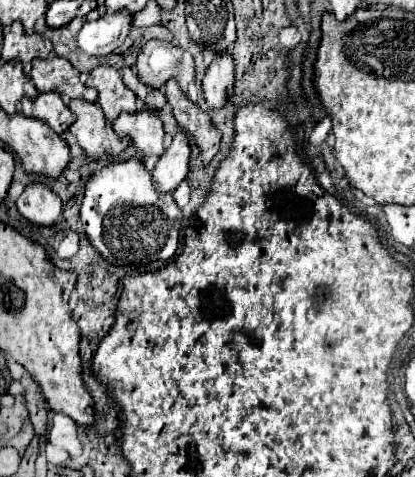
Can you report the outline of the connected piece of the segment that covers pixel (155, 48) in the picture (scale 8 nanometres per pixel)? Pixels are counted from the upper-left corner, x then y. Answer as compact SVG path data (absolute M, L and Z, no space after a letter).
M149 41L139 53L137 75L145 85L155 89L165 85L167 79L175 77L179 87L187 91L187 83L195 77L195 65L191 53L183 51L181 47L175 47L167 41Z

